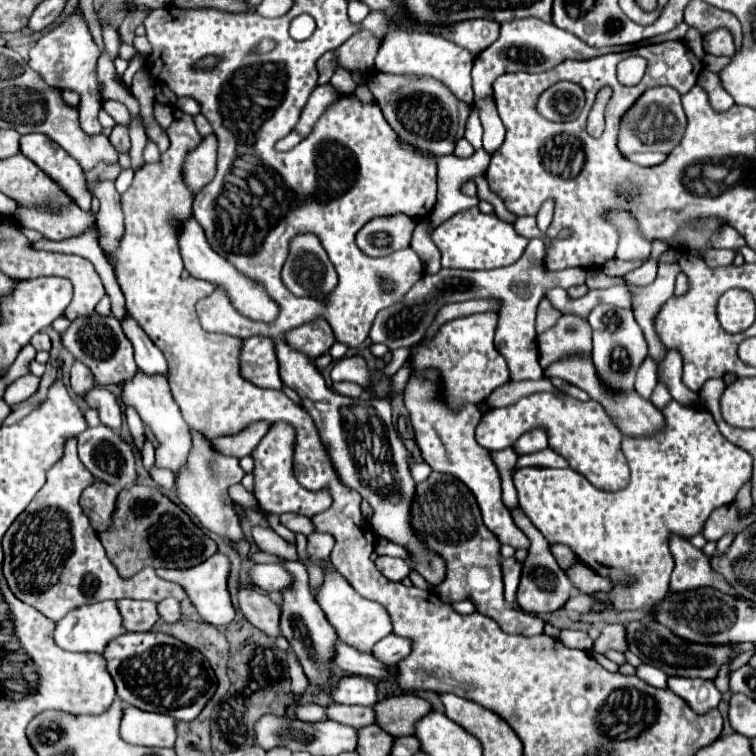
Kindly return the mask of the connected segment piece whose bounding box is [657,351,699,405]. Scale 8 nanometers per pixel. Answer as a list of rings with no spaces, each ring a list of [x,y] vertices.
[[[667,351],[665,359],[659,363],[657,367],[657,381],[665,383],[671,397],[683,405],[697,405],[699,403],[699,395],[693,393],[691,389],[687,389],[681,381],[683,375],[683,365],[681,365],[681,355],[677,351]]]

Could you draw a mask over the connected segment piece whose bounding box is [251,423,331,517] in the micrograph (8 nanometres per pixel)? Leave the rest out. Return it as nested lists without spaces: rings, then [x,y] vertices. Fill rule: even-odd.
[[[275,423],[269,433],[261,439],[261,443],[253,449],[251,457],[255,459],[255,497],[261,505],[263,511],[269,513],[301,513],[305,517],[313,517],[315,513],[325,511],[331,505],[331,495],[327,491],[307,491],[303,489],[291,471],[291,461],[293,461],[293,441],[295,441],[295,431],[287,423]]]

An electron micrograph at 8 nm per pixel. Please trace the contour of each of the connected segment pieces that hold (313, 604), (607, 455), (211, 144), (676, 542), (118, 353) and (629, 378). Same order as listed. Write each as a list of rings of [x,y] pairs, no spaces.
[[[281,561],[281,565],[283,565],[283,569],[287,569],[291,573],[291,577],[295,577],[295,585],[291,585],[291,589],[283,589],[283,593],[281,593],[283,595],[281,623],[279,623],[281,635],[291,643],[309,681],[323,685],[331,677],[331,667],[325,663],[331,661],[331,657],[335,655],[335,643],[339,637],[337,637],[335,629],[329,625],[323,609],[319,607],[319,603],[313,599],[313,595],[309,591],[309,575],[307,575],[305,565],[293,563],[293,561]]]
[[[541,391],[533,393],[529,397],[519,399],[515,405],[509,407],[495,407],[483,413],[479,425],[477,425],[477,443],[485,449],[499,451],[505,447],[511,447],[523,433],[531,429],[545,429],[549,437],[549,449],[559,453],[563,459],[567,459],[569,467],[583,477],[589,479],[597,489],[603,491],[619,491],[627,487],[629,481],[629,465],[621,453],[621,433],[607,417],[605,409],[589,399],[587,403],[575,401],[573,397],[567,397],[567,393],[551,393]]]
[[[215,135],[203,137],[203,141],[195,149],[191,149],[191,153],[187,153],[183,169],[181,169],[181,177],[193,193],[203,189],[213,179],[213,175],[215,175],[215,157],[217,157],[217,139],[215,139]]]
[[[671,537],[671,553],[675,557],[675,569],[671,573],[669,591],[683,593],[687,589],[713,587],[731,597],[741,597],[739,593],[735,593],[735,589],[723,575],[719,575],[719,573],[715,573],[715,569],[711,569],[711,557],[705,555],[703,551],[695,549],[689,541]]]
[[[91,313],[91,317],[73,319],[67,331],[61,335],[61,343],[75,357],[75,361],[83,361],[83,365],[91,369],[97,385],[125,383],[137,371],[137,365],[133,361],[133,347],[125,337],[119,321],[111,315],[103,317],[99,313]]]
[[[597,305],[591,311],[591,329],[593,329],[593,363],[603,381],[615,389],[633,389],[635,371],[647,357],[647,341],[643,337],[641,327],[633,319],[629,309],[613,307],[613,305]]]

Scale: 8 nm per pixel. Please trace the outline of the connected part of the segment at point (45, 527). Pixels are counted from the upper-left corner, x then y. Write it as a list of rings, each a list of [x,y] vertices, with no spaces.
[[[69,437],[67,445],[63,445],[63,457],[47,471],[45,485],[33,497],[29,507],[13,521],[3,537],[5,579],[17,599],[35,607],[51,621],[59,621],[67,611],[85,603],[127,597],[117,601],[123,627],[127,631],[149,631],[159,619],[155,609],[159,601],[167,597],[181,601],[187,595],[177,583],[169,583],[157,577],[153,569],[143,569],[137,573],[137,577],[129,579],[121,579],[117,575],[95,529],[89,525],[89,519],[83,515],[79,505],[81,491],[93,481],[95,477],[77,457],[77,439]]]

